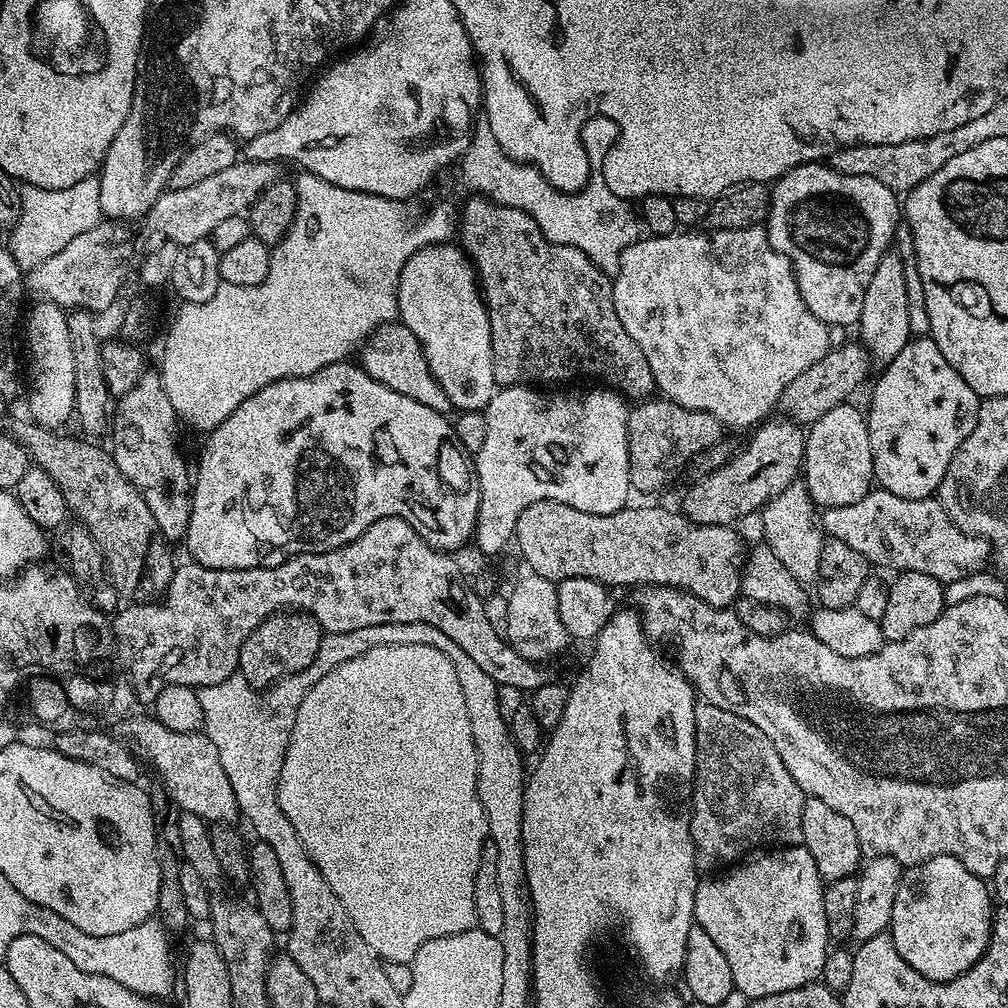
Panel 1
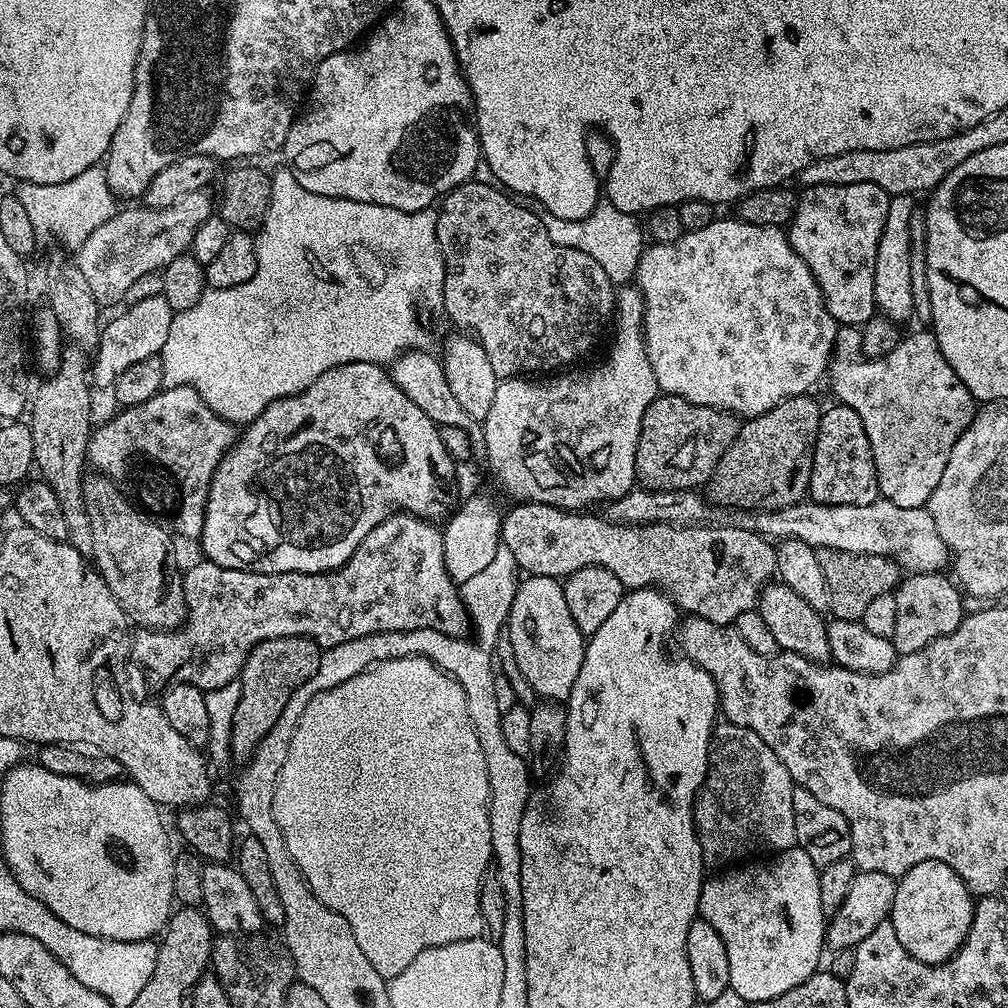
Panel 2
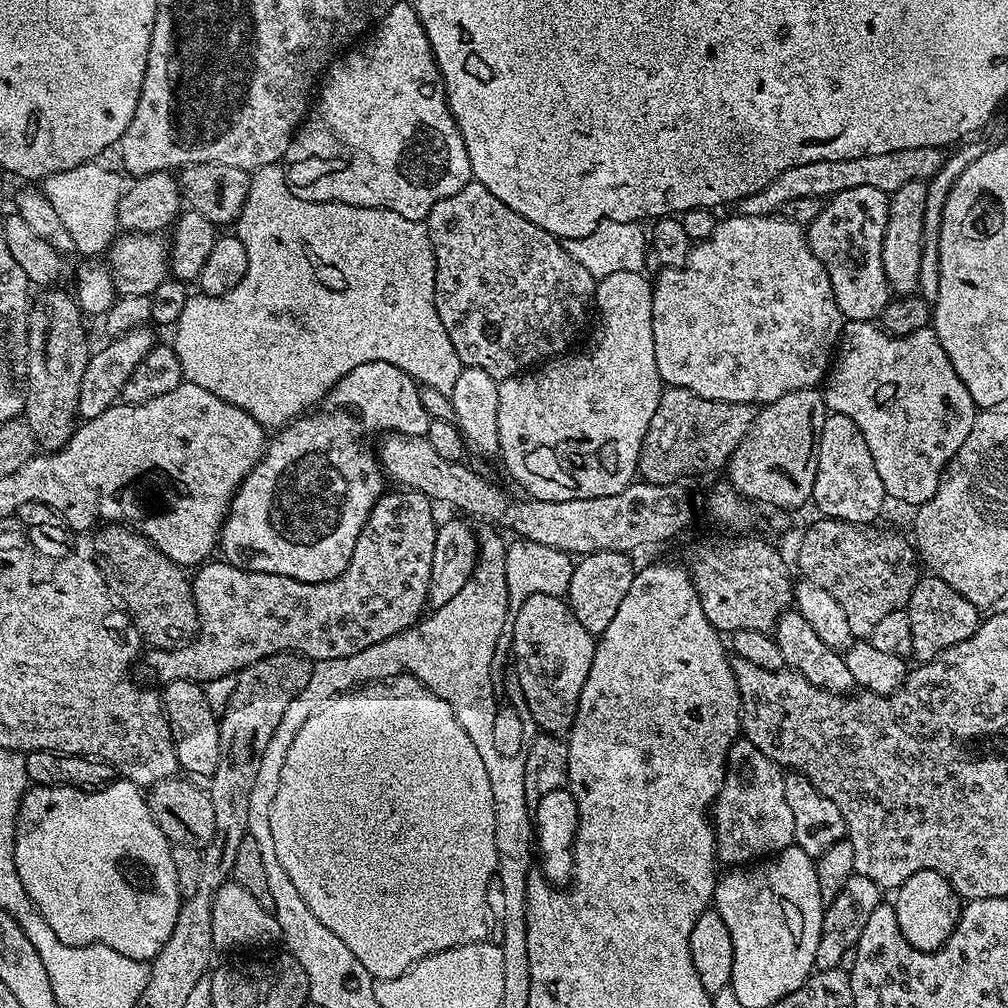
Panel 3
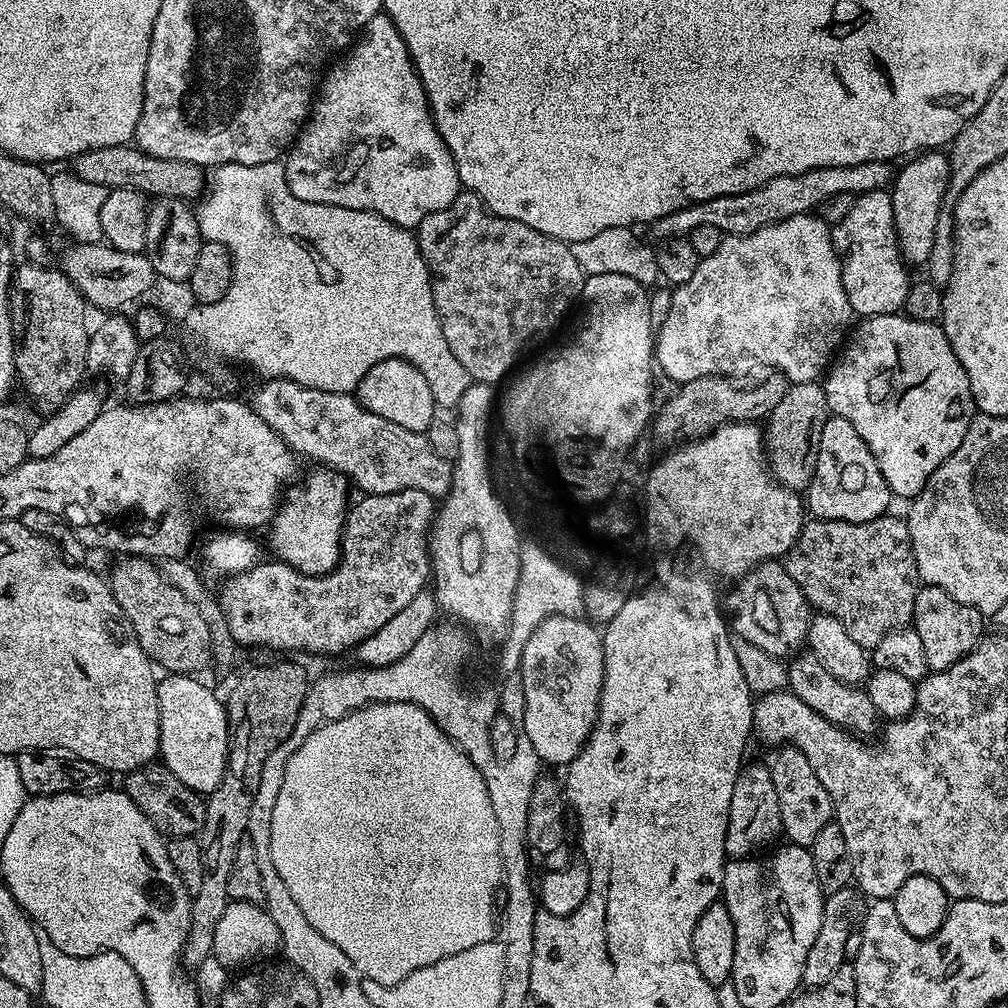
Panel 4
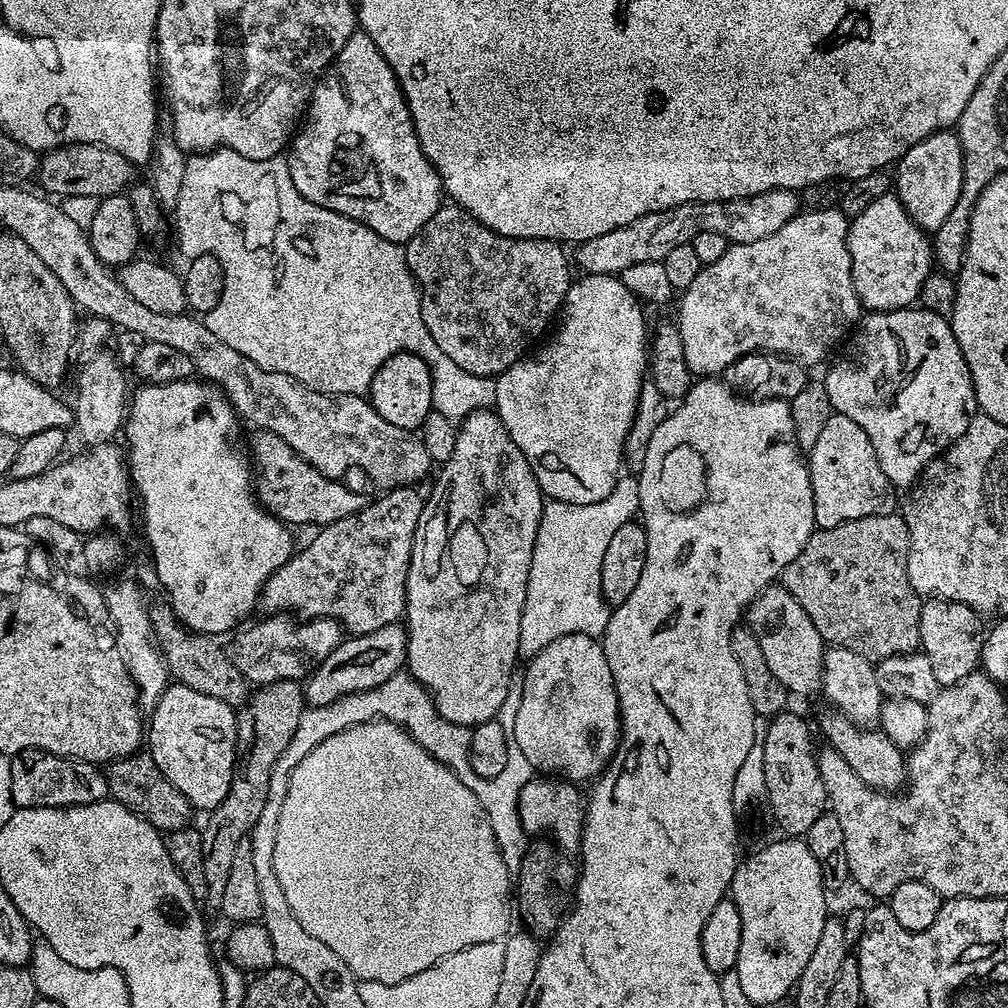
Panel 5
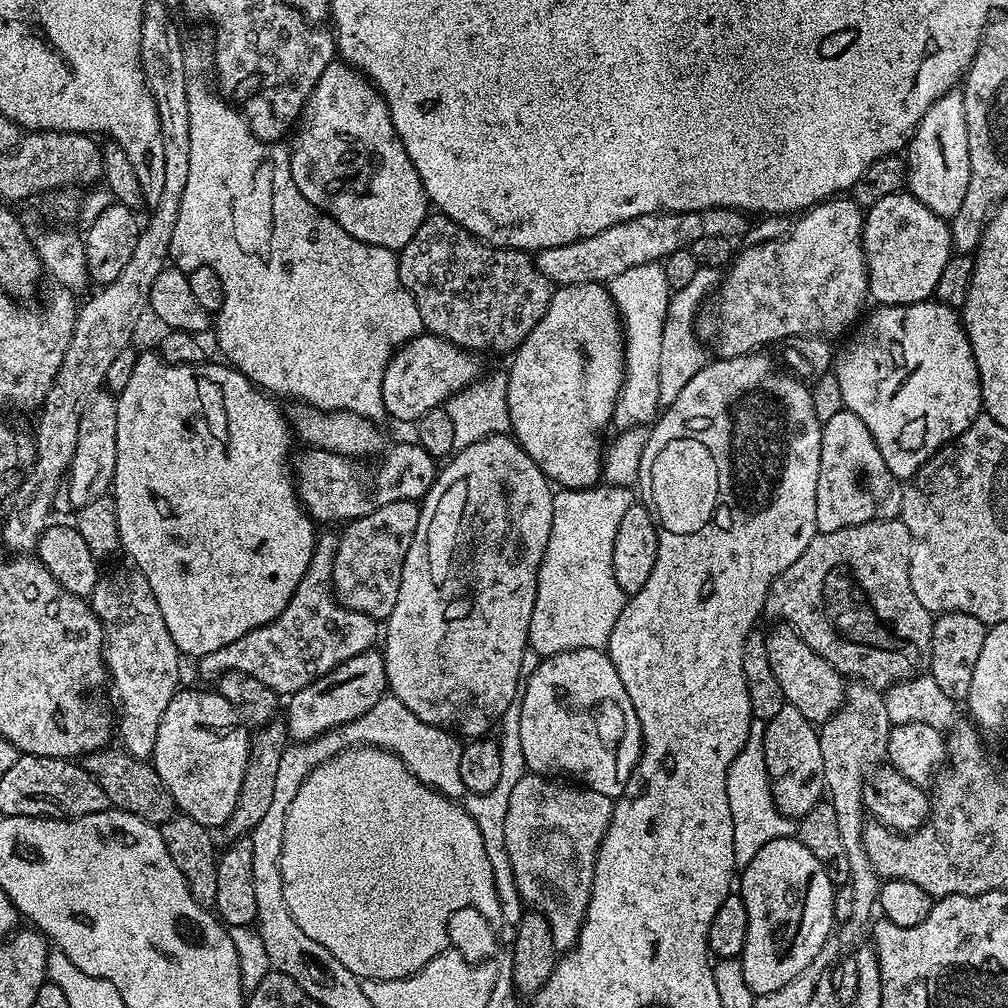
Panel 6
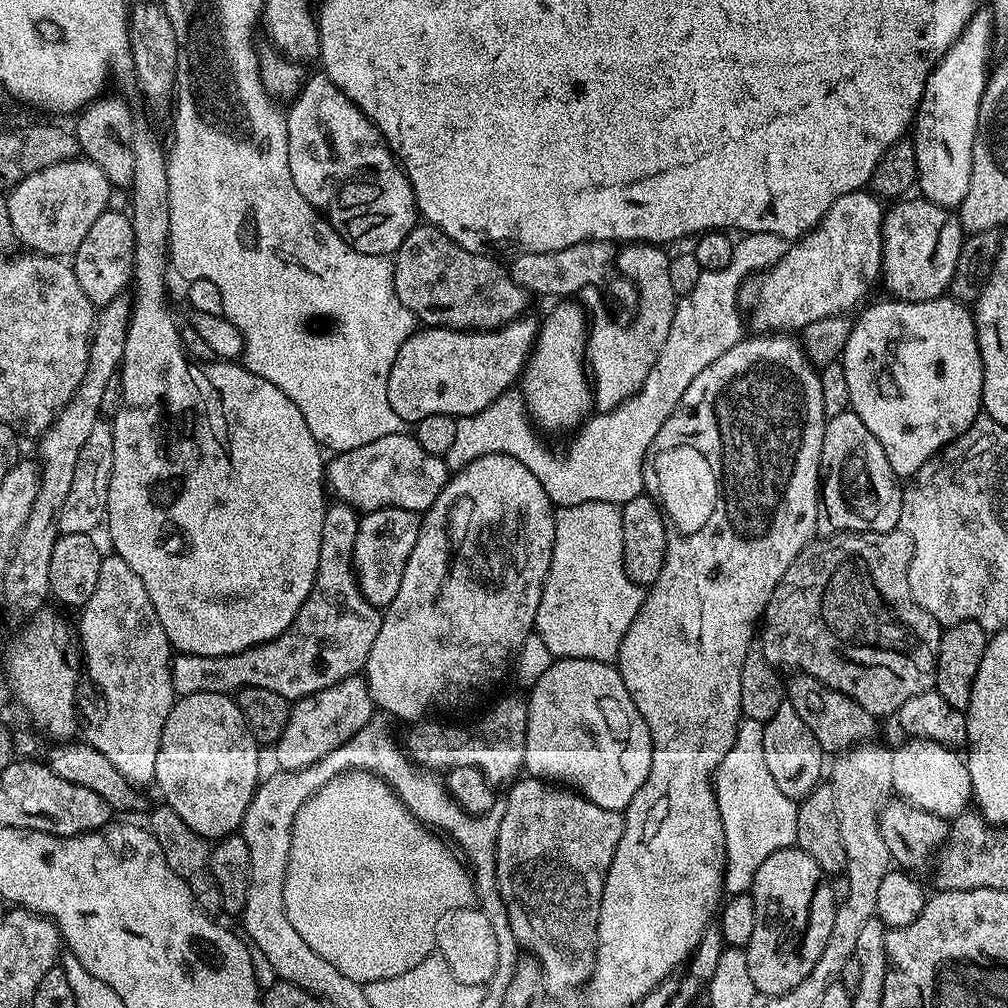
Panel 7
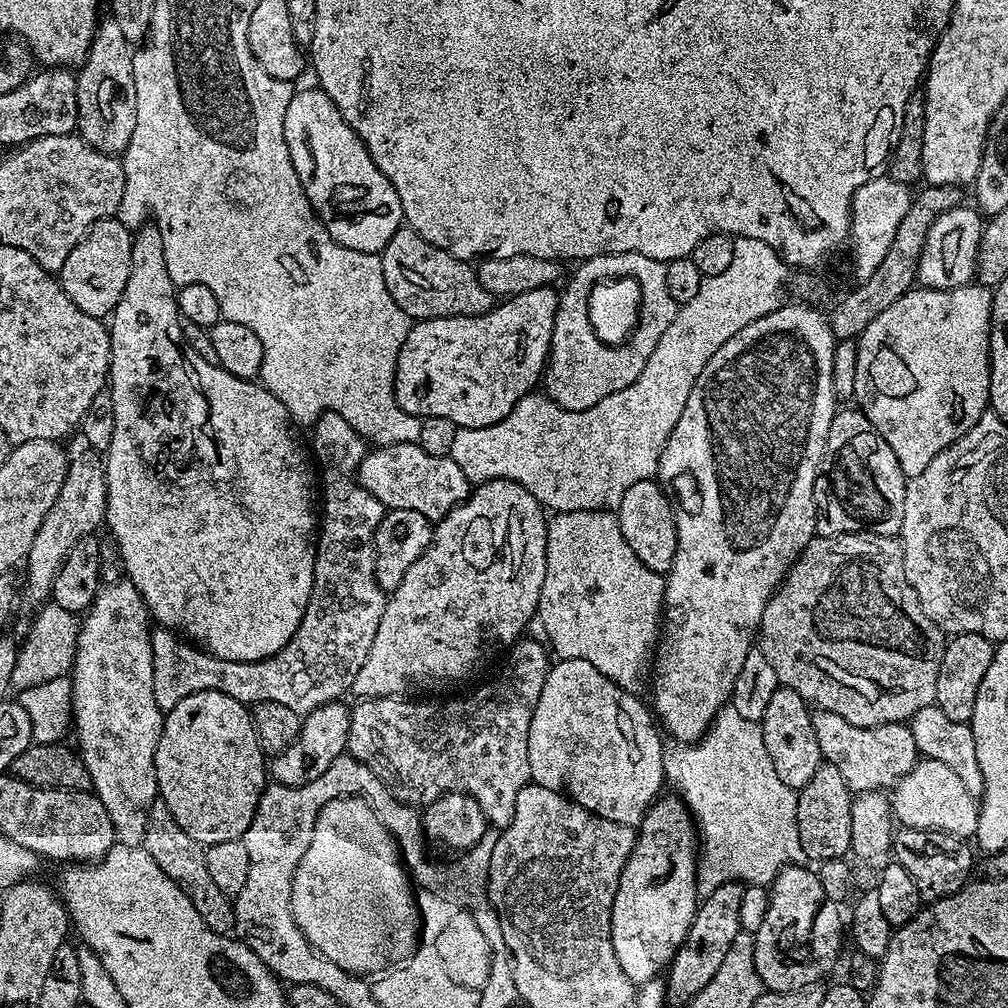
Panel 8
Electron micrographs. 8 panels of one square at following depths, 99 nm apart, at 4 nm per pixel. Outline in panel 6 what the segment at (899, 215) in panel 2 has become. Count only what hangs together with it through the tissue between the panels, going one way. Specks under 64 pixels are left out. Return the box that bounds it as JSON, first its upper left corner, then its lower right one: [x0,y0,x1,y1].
[906,91,970,218]

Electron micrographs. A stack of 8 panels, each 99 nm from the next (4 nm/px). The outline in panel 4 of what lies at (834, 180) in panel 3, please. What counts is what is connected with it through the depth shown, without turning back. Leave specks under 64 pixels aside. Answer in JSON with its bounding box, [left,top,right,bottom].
[650,160,894,238]

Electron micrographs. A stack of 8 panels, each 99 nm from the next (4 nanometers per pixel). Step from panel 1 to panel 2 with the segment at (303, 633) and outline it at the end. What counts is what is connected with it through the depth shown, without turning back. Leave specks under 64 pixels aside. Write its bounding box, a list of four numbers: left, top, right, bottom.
[230,636,321,762]

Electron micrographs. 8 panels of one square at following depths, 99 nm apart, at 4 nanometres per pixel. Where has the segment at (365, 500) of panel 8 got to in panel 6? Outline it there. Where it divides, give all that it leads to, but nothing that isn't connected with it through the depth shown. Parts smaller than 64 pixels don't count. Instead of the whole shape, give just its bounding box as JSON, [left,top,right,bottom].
[199,530,378,694]

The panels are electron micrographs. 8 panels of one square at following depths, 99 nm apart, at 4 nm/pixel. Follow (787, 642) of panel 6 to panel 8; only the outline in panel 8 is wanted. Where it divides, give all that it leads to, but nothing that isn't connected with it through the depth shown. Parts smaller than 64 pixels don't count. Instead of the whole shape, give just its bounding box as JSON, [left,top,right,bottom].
[812,710,917,793]

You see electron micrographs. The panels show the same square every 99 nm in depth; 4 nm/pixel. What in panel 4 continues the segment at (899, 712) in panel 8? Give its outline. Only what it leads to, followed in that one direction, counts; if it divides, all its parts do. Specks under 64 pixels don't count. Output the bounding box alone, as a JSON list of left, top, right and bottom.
[786,514,922,650]

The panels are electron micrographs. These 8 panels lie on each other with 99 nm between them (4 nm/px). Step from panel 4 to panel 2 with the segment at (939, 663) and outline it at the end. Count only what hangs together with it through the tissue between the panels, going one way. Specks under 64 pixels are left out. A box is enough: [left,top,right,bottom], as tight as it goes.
[892,572,965,657]

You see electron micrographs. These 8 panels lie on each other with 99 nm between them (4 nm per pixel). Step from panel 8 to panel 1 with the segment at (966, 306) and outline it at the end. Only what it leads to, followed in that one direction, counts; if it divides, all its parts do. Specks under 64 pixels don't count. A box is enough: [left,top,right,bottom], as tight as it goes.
[866,338,981,499]

